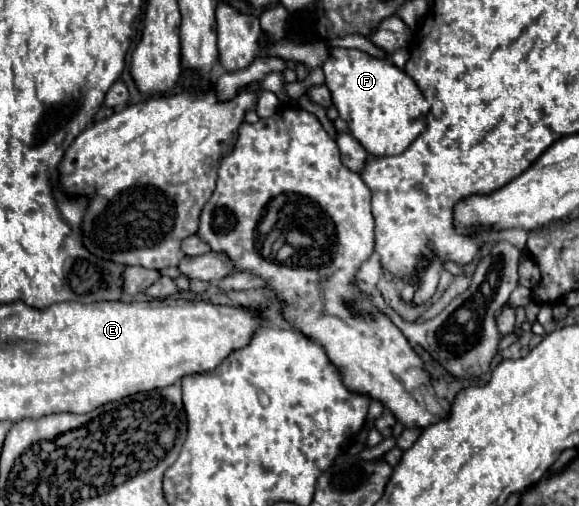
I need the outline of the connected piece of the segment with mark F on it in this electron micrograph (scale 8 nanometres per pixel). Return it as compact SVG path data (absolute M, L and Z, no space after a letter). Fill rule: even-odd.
M332 48L330 58L322 64L322 72L340 118L368 154L400 154L424 130L430 104L422 98L416 82L396 68L392 60L374 58L362 50Z

